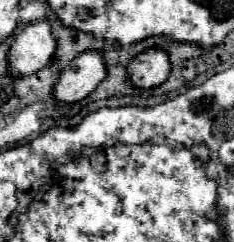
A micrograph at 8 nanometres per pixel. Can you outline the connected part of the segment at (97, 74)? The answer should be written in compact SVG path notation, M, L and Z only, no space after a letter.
M85 50L71 60L55 86L55 98L59 102L79 102L107 76L105 60L99 50Z

